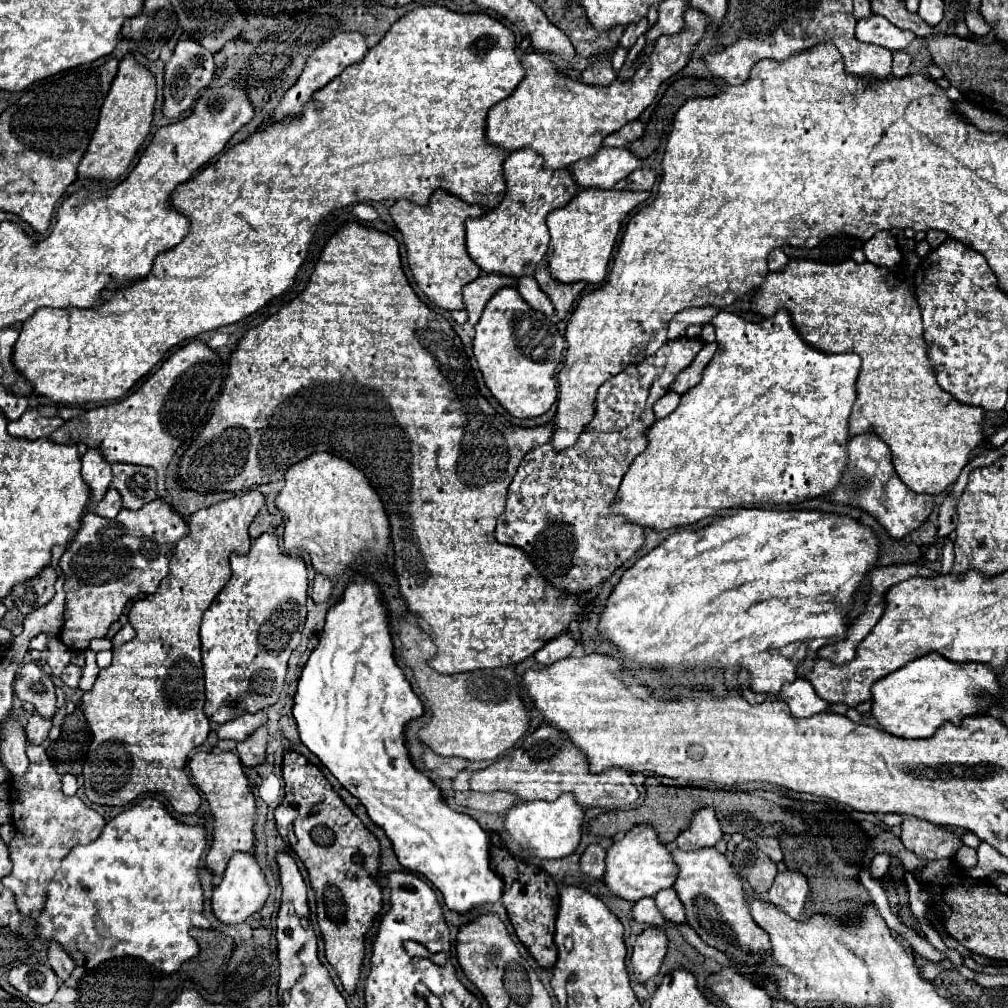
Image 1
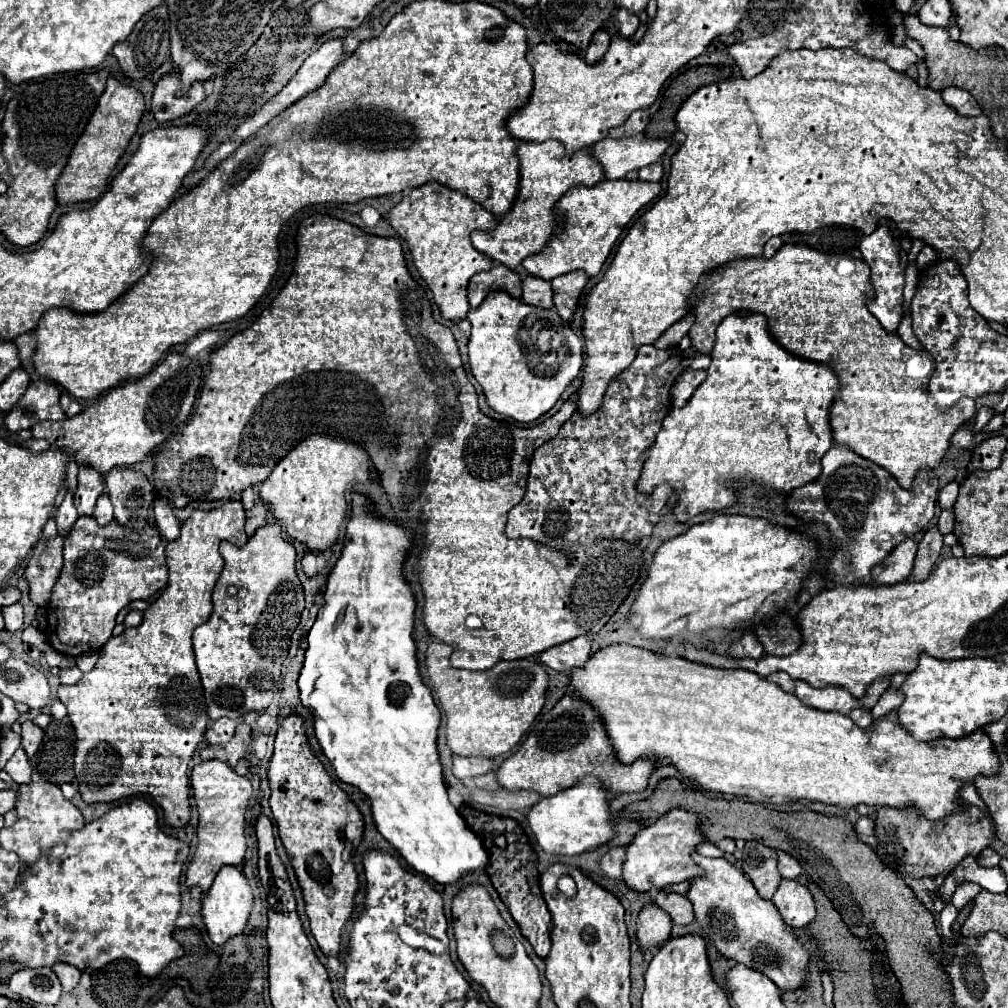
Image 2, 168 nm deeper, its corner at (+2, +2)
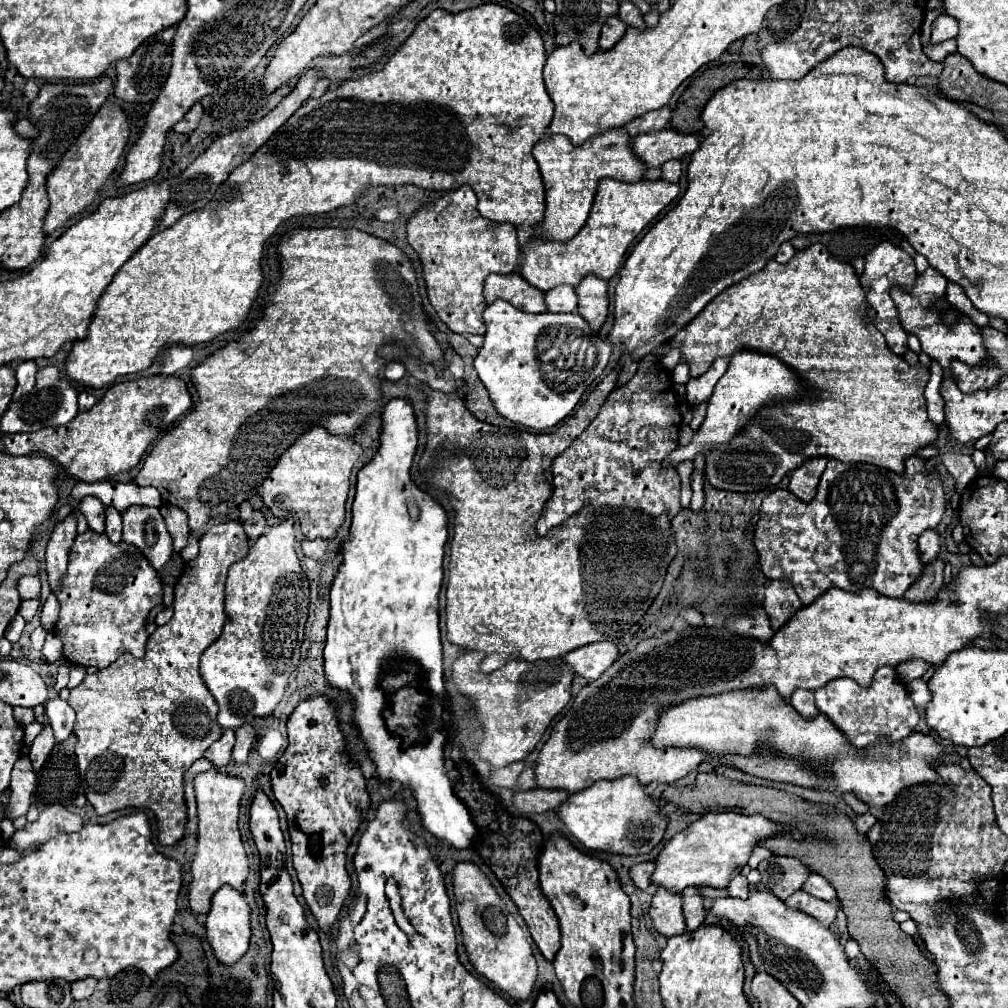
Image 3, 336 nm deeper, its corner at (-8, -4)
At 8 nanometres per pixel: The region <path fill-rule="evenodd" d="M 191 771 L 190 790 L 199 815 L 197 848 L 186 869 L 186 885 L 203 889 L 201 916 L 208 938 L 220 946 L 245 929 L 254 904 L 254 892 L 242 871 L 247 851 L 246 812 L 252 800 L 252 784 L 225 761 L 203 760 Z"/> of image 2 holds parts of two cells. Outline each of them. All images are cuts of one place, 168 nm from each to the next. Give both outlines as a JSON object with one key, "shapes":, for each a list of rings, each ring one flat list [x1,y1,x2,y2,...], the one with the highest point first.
{"shapes":[[[216,758,203,760,192,770,190,790,199,811,199,825,197,848,192,851,186,869,186,885,190,888,198,886,207,892,221,867,241,867,244,864,247,851,245,814,252,800,253,788,250,779,239,776,234,768]],[[224,865,218,871,213,884,202,897,201,916,206,925,208,938,220,946,245,929,254,904,254,892,240,866]]]}

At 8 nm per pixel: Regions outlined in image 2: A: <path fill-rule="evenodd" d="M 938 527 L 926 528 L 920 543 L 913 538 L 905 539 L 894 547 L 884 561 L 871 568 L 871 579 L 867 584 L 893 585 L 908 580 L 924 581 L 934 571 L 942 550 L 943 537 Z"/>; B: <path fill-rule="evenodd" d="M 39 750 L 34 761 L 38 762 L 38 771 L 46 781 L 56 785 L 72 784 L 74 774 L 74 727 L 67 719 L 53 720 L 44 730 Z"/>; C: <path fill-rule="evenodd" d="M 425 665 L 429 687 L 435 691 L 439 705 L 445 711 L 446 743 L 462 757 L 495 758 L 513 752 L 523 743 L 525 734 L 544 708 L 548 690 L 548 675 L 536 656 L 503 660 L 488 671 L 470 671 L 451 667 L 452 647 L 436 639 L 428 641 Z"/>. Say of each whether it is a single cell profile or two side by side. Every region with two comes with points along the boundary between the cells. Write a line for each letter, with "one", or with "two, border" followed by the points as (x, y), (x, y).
A: two, border (918, 543), (912, 571), (908, 579)
B: one
C: one

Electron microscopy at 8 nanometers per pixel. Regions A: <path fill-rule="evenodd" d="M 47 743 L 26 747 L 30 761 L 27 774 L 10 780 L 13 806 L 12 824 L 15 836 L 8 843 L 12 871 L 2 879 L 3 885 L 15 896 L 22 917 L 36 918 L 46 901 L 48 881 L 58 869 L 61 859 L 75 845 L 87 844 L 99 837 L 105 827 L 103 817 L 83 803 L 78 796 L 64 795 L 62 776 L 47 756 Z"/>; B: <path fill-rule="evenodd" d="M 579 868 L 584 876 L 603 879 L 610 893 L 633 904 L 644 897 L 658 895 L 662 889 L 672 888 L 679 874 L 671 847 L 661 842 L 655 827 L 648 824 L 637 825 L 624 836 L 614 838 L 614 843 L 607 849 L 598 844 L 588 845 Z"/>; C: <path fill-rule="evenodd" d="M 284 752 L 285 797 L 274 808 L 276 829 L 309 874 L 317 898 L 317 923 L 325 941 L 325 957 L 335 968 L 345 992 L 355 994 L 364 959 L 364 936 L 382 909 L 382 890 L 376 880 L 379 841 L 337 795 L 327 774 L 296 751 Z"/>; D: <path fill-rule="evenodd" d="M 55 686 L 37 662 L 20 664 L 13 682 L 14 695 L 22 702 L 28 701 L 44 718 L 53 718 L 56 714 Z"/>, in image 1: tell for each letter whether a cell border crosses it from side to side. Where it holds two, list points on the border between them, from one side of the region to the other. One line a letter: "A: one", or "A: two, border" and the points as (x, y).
A: one
B: two, border (607, 849), (603, 861), (605, 867), (603, 878)
C: one
D: one

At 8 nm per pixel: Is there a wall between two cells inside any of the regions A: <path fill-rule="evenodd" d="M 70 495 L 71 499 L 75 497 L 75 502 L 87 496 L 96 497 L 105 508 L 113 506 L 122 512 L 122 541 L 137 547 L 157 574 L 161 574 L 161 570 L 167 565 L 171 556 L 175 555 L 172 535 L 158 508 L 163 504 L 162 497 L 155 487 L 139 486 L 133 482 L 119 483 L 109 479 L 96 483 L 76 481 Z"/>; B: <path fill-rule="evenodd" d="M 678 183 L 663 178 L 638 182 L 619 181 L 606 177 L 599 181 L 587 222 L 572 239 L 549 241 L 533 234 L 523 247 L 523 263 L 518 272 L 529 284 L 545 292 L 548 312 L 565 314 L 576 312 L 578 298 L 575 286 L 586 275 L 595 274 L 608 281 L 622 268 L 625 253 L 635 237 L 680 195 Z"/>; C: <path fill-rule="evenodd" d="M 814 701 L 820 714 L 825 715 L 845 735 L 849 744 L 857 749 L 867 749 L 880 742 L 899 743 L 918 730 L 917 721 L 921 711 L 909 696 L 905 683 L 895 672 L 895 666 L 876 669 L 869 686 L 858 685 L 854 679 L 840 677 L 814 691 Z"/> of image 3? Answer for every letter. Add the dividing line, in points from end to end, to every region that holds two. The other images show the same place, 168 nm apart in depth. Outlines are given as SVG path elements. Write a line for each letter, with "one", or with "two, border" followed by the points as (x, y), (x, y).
A: two, border (157, 508), (152, 505), (133, 503), (122, 512)
B: two, border (574, 287), (563, 283), (545, 292)
C: one

